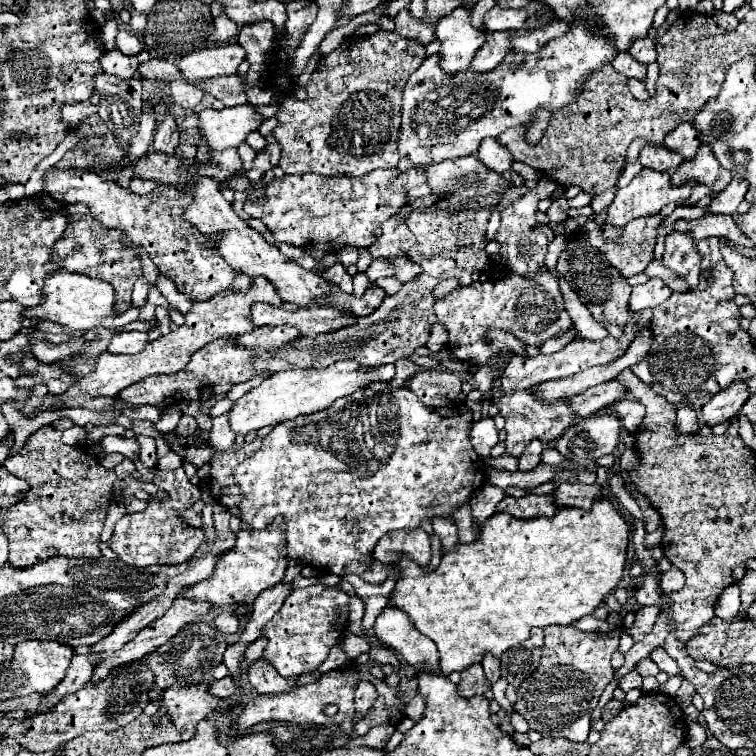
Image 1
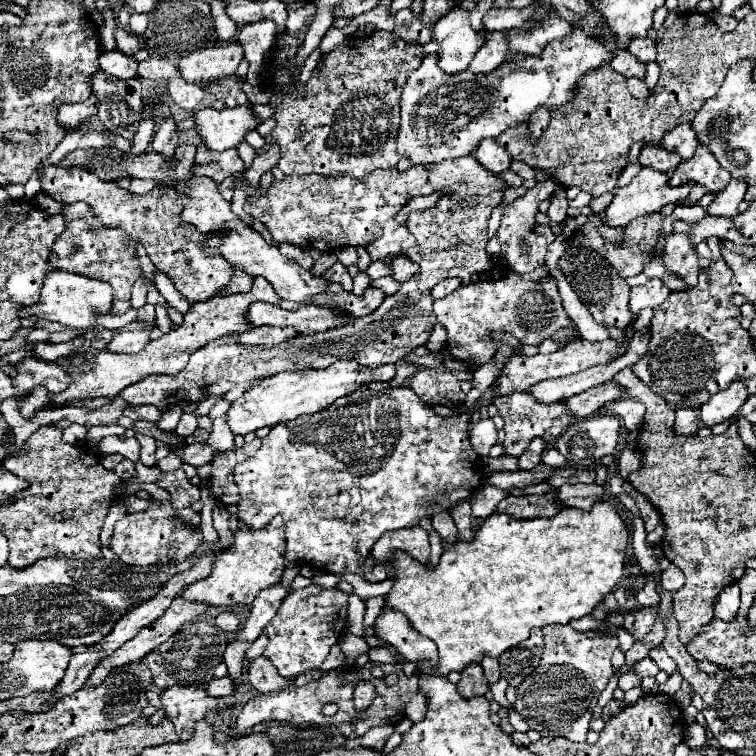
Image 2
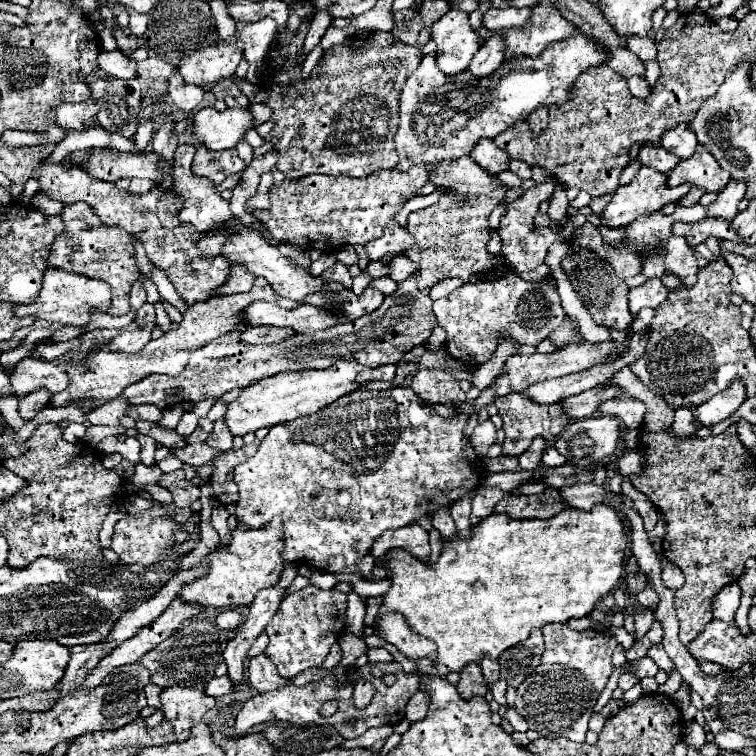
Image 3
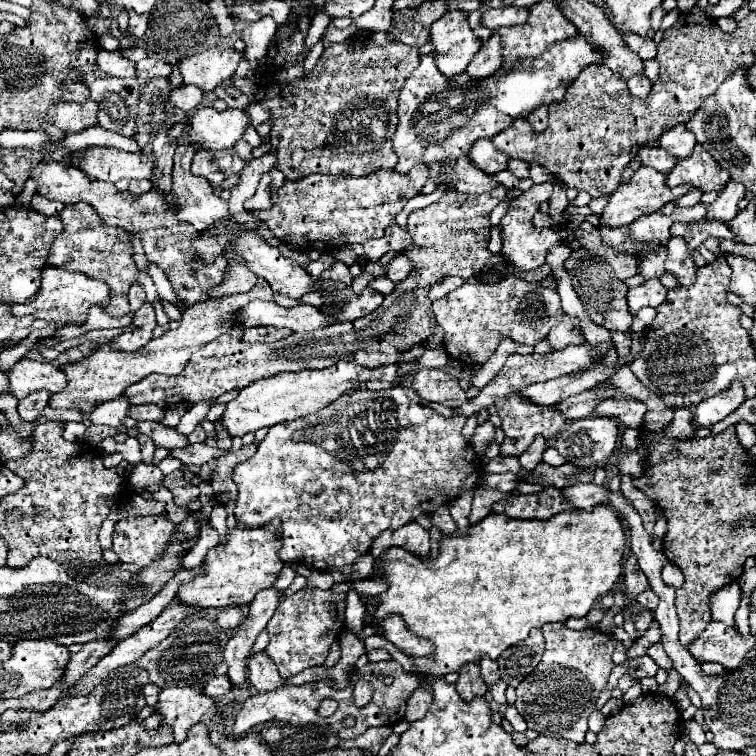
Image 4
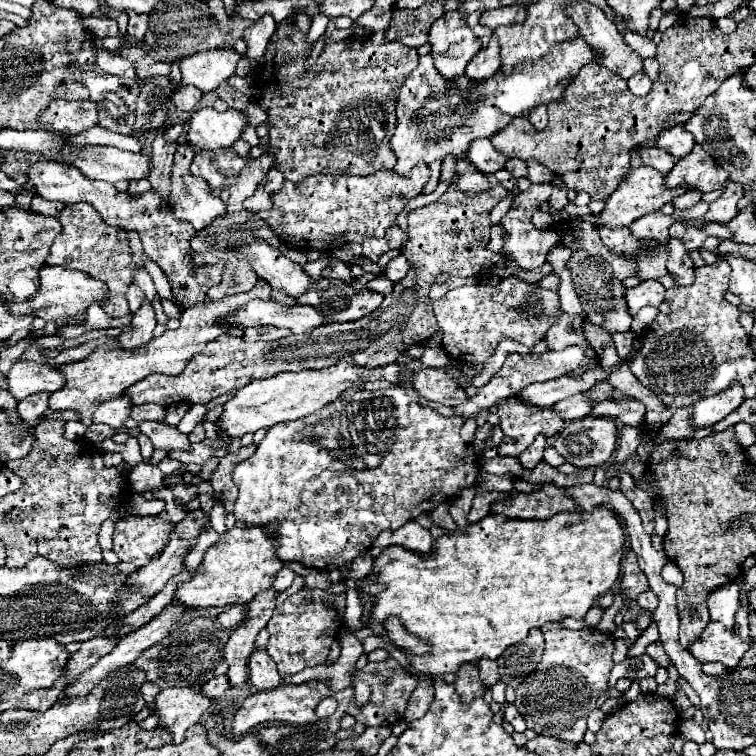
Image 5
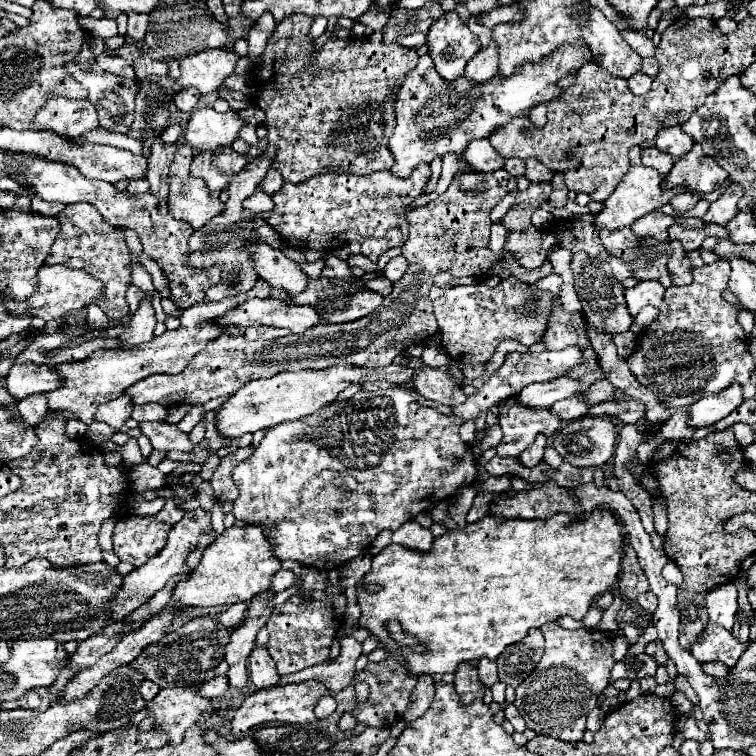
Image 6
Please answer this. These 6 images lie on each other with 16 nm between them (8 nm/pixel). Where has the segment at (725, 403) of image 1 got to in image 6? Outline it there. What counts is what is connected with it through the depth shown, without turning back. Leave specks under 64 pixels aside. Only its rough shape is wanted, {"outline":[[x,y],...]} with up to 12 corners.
{"outline":[[740,384],[688,406],[688,426],[702,428],[728,416],[742,402]]}

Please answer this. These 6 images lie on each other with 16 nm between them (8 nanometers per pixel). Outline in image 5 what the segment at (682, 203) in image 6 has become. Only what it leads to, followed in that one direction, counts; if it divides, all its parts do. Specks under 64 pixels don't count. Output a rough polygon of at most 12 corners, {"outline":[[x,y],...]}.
{"outline":[[690,190],[672,200],[676,210],[688,210],[700,200],[700,192]]}

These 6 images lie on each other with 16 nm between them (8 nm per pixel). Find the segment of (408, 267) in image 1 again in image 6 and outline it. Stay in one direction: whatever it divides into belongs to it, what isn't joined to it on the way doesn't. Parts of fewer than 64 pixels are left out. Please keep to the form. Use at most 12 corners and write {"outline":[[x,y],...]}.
{"outline":[[404,256],[392,258],[382,270],[390,282],[404,276],[408,262]]}

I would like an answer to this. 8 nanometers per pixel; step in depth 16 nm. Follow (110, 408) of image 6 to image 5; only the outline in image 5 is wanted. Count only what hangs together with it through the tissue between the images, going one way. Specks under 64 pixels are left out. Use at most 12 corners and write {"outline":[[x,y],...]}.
{"outline":[[126,394],[98,406],[92,420],[118,430],[130,416]]}

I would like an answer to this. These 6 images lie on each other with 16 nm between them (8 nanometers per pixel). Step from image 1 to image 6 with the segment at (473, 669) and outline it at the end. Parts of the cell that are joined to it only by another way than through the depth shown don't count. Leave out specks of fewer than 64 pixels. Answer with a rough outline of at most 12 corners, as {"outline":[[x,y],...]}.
{"outline":[[472,664],[454,672],[460,704],[470,704],[484,694]]}

